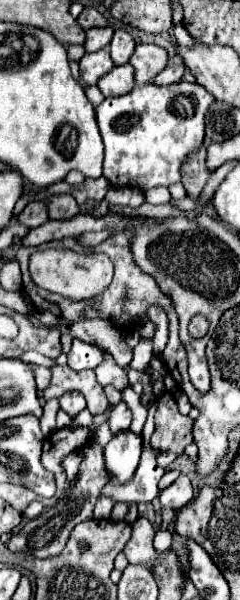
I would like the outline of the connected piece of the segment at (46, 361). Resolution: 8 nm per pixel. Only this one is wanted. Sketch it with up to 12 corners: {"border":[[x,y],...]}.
{"border":[[27,351],[20,358],[24,362],[47,368],[57,365],[55,360],[38,352]]}

